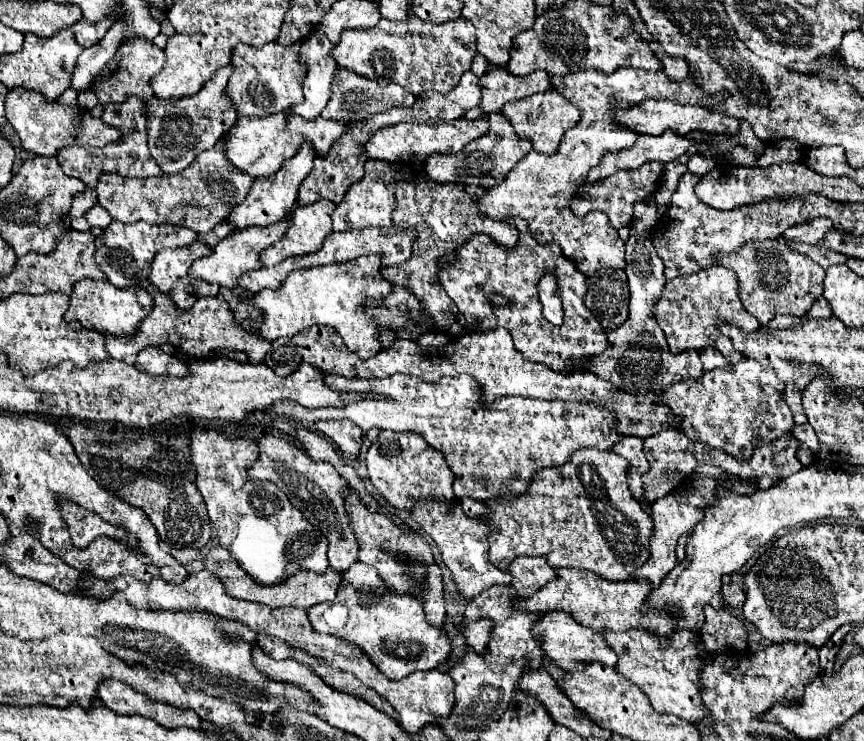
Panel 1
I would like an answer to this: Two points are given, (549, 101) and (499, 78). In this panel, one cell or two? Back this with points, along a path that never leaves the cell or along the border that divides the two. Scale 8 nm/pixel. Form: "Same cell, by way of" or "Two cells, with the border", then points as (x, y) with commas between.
Two cells, with the border (502, 112), (502, 108), (511, 101), (516, 101), (517, 99), (530, 97), (531, 95), (540, 92), (545, 92), (554, 88)

